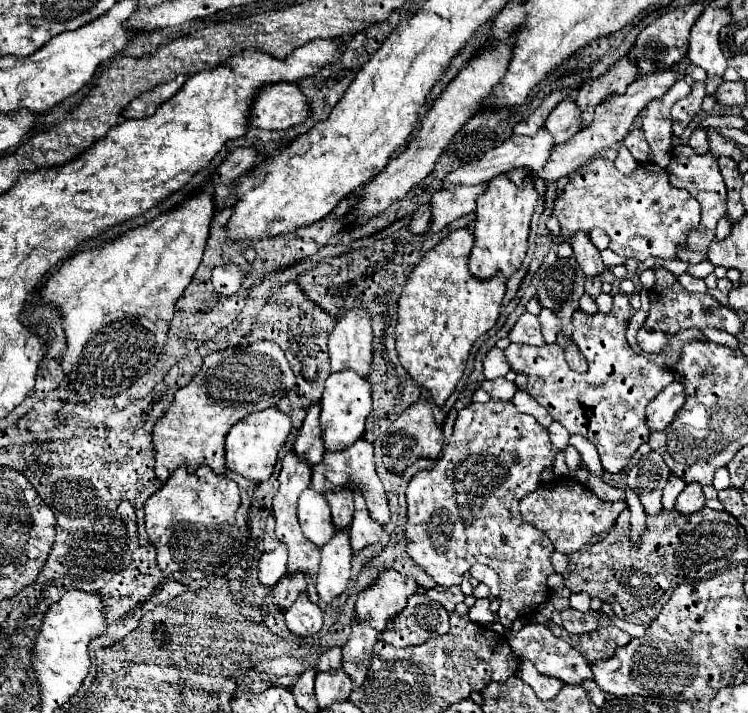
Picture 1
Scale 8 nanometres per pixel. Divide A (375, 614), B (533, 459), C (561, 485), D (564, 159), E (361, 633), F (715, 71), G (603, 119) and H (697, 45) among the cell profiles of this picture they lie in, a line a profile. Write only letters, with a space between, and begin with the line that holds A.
A
B
C
D G
E
F H

